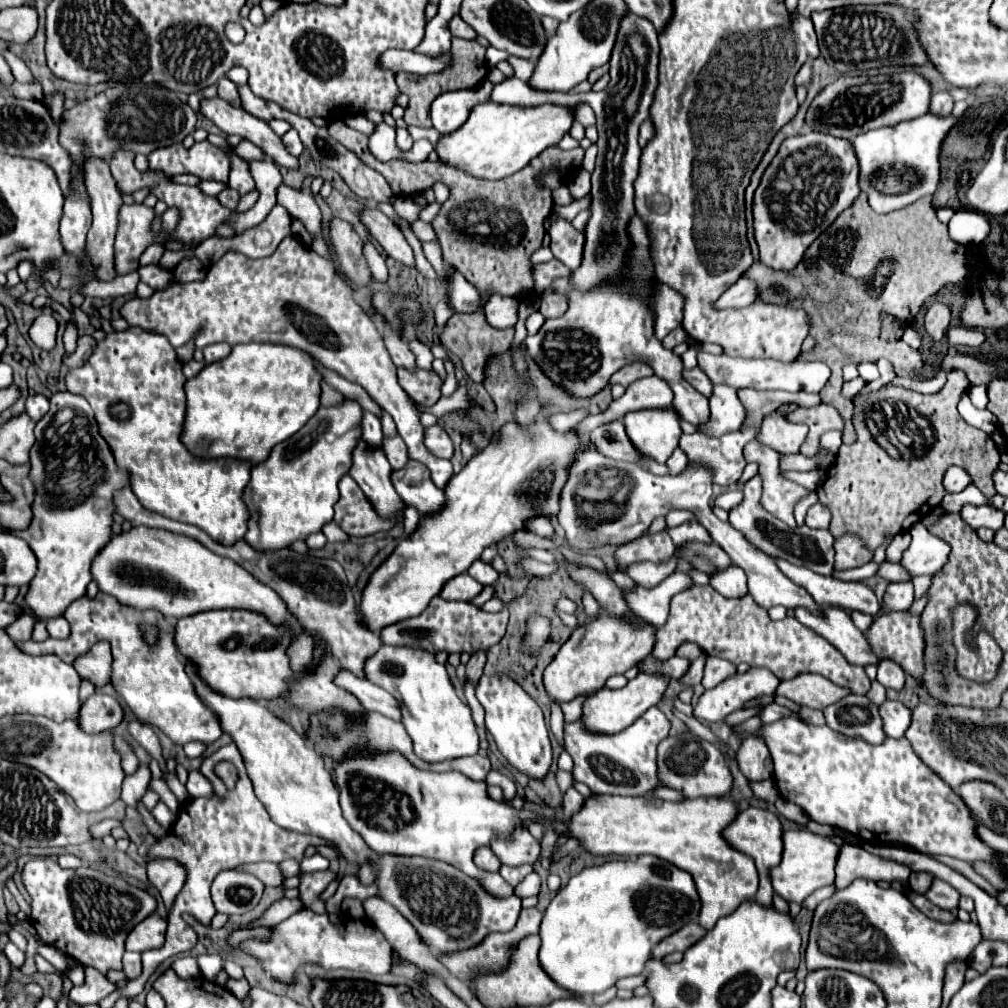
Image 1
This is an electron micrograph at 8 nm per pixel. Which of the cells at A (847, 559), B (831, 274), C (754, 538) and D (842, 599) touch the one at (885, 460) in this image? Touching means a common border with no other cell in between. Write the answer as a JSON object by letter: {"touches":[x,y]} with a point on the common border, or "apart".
{"A":{"touches":[856,536]},"B":{"touches":[853,410]},"C":{"touches":[830,532]},"D":"apart"}

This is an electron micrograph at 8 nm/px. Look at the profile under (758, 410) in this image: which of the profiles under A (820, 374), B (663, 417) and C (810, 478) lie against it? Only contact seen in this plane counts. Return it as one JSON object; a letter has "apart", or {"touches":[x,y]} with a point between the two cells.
{"A":{"touches":[780,390]},"B":"apart","C":"apart"}

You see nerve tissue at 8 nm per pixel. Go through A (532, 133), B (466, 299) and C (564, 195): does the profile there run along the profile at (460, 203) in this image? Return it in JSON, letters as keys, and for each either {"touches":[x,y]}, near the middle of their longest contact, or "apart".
{"A":{"touches":[495,178]},"B":{"touches":[467,280]},"C":{"touches":[552,198]}}

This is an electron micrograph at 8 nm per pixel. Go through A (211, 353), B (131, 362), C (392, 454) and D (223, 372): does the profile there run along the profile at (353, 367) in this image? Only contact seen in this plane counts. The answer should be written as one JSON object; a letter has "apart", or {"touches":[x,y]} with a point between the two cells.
{"A":{"touches":[218,342]},"B":{"touches":[154,332]},"C":{"touches":[404,443]},"D":{"touches":[279,344]}}

